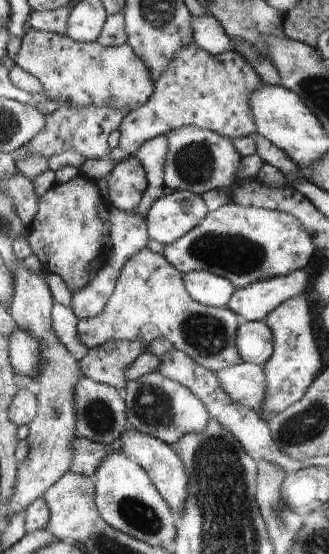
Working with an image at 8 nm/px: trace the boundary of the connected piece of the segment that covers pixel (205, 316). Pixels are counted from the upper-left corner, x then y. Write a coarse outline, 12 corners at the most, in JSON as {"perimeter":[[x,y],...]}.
{"perimeter":[[147,247],[105,312],[79,320],[90,349],[170,341],[219,372],[244,363],[242,319],[205,306]]}

